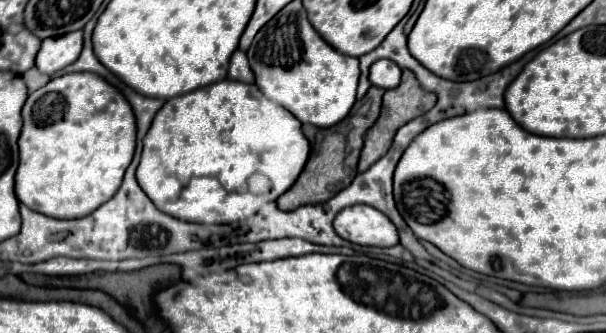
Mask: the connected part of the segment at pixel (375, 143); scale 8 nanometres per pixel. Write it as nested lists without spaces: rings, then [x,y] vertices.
[[[404,70],[400,86],[392,88],[392,90],[386,90],[384,102],[382,102],[382,114],[364,138],[364,148],[362,148],[362,156],[360,156],[360,162],[358,162],[358,172],[366,172],[374,162],[378,162],[388,152],[398,128],[402,128],[412,118],[418,118],[420,114],[426,114],[434,104],[436,104],[436,96],[432,92],[420,90],[420,84],[416,80],[416,76],[410,70]]]

